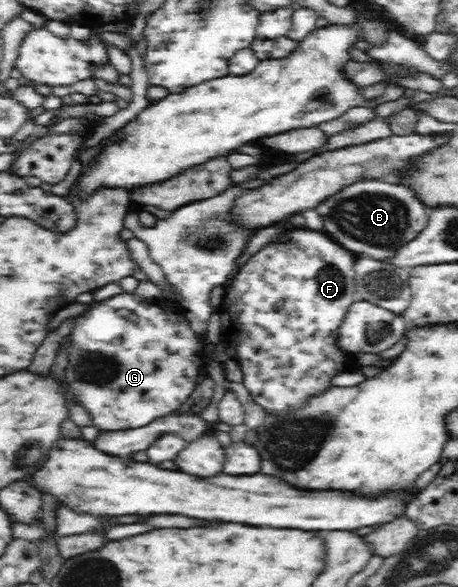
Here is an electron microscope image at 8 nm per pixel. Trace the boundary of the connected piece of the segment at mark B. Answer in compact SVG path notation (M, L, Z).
M358 181L344 187L334 197L322 201L314 211L324 219L326 233L342 247L357 256L390 261L408 241L416 239L428 225L424 205L404 189L404 185L390 185L384 181Z

